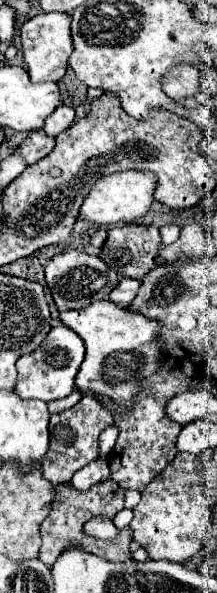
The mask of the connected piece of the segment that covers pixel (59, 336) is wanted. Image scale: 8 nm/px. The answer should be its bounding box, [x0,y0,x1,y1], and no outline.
[16,324,84,402]

